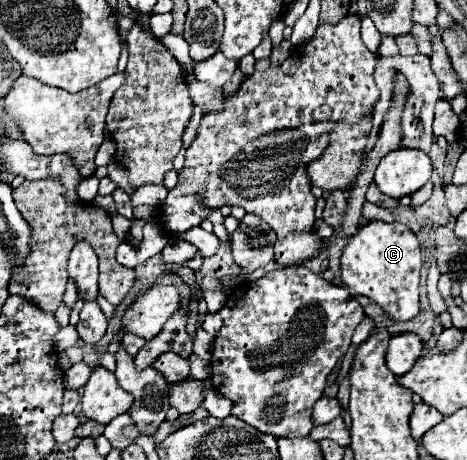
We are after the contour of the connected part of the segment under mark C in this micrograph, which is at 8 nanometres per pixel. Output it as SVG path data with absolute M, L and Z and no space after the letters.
M370 222L354 234L342 254L342 282L350 292L368 296L376 302L388 318L406 322L420 312L418 284L420 284L422 252L416 234L400 222Z

